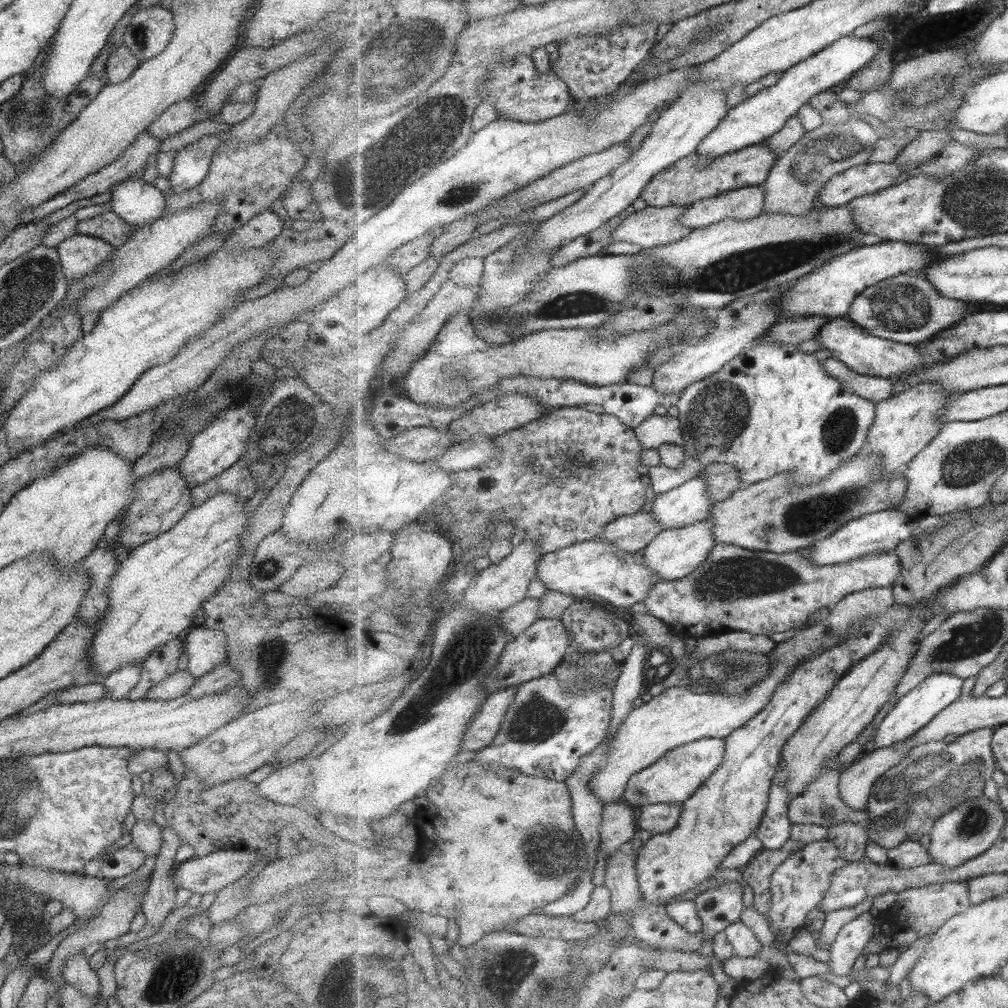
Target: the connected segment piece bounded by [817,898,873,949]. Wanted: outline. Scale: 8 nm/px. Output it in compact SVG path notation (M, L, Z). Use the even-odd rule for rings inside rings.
M866 898L862 904L854 906L854 908L842 908L842 910L832 910L825 916L823 928L820 930L819 944L817 942L817 949L829 948L837 940L838 934L850 921L859 917L863 913L867 913L873 904L872 898Z

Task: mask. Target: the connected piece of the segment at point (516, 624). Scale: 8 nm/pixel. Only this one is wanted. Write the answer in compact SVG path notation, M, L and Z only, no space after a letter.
M542 597L526 598L526 600L501 614L501 626L506 628L506 632L510 632L510 636L513 639L518 638L520 634L526 632L526 630L541 620L541 610Z

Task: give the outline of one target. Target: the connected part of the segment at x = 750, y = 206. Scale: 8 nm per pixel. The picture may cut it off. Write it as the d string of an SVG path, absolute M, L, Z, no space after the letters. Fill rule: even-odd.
M766 184L722 193L693 203L686 209L686 215L682 215L682 224L686 224L688 228L701 229L730 218L752 220L764 214L766 197Z

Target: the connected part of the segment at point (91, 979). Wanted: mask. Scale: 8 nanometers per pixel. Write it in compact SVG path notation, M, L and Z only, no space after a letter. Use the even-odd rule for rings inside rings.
M82 952L66 961L62 968L63 979L78 988L84 996L95 996L100 990L100 978L90 966L88 956Z

